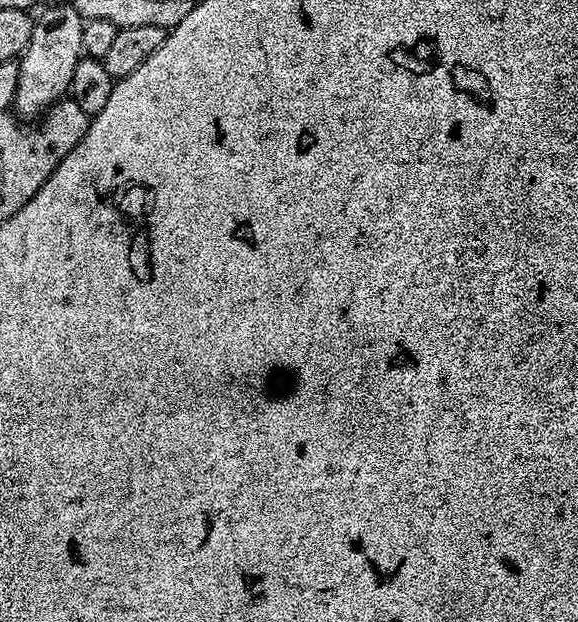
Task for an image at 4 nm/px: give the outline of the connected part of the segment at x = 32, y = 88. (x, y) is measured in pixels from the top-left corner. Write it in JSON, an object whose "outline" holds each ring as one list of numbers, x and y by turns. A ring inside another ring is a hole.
{"outline":[[60,2,35,17,28,48,19,57,20,74,16,91,15,111,24,118,36,118,52,107,57,100,69,95,74,66,82,59,82,30,84,17,67,2]]}

